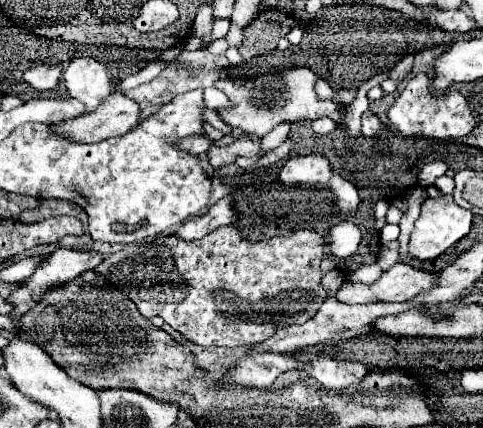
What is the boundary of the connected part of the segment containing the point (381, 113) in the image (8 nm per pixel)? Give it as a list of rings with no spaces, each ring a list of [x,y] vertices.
[[[404,80],[399,84],[396,91],[392,94],[385,95],[381,100],[371,102],[369,104],[369,108],[373,110],[373,113],[376,114],[383,124],[387,124],[387,126],[391,126],[390,122],[388,122],[386,112],[389,107],[392,106],[393,102],[398,98],[401,92],[407,85],[407,80]]]

